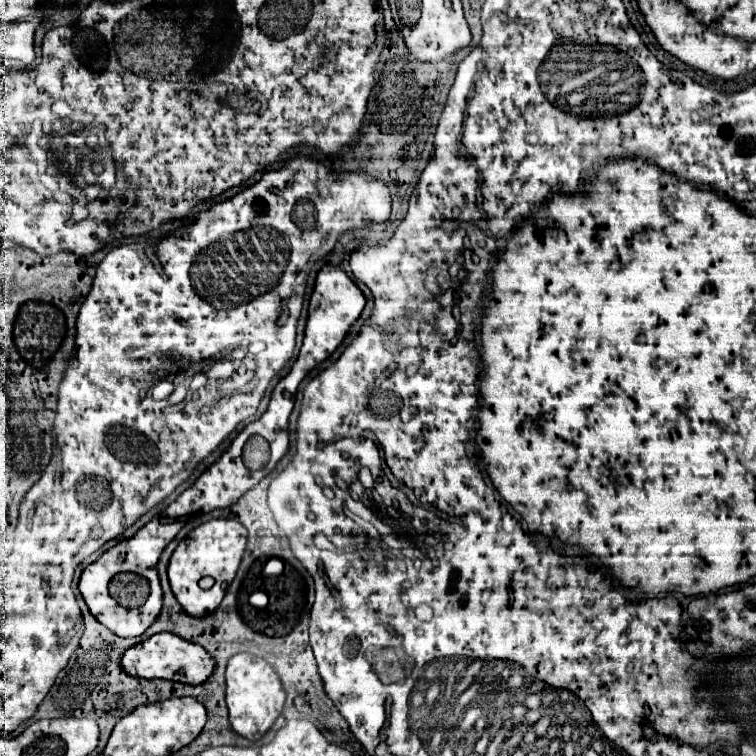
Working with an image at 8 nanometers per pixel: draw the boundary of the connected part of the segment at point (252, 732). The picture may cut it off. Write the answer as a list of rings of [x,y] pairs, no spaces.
[[[236,654],[228,662],[226,704],[230,712],[230,724],[240,736],[248,740],[260,740],[272,728],[274,720],[282,714],[284,700],[286,700],[286,692],[282,688],[282,682],[264,658],[252,654]]]

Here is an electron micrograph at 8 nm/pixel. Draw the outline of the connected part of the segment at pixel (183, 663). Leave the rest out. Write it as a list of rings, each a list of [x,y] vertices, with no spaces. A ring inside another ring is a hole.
[[[160,632],[160,634],[154,634],[152,638],[136,644],[136,646],[128,648],[122,658],[122,668],[130,676],[164,678],[164,680],[172,680],[172,682],[198,686],[198,684],[204,684],[214,674],[216,660],[202,646],[188,642],[172,632]]]

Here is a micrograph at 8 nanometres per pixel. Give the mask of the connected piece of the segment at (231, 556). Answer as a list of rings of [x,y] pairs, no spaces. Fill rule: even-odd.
[[[214,518],[214,520],[208,520],[208,522],[200,524],[198,528],[194,528],[178,544],[178,548],[174,550],[170,564],[168,564],[168,578],[170,578],[170,586],[172,586],[176,600],[182,604],[182,608],[190,616],[196,616],[196,618],[206,616],[218,608],[218,604],[222,602],[222,598],[226,594],[228,584],[236,576],[242,554],[246,550],[246,538],[248,538],[248,532],[238,520]],[[202,576],[212,576],[216,580],[210,590],[202,590],[198,586],[198,580]]]

